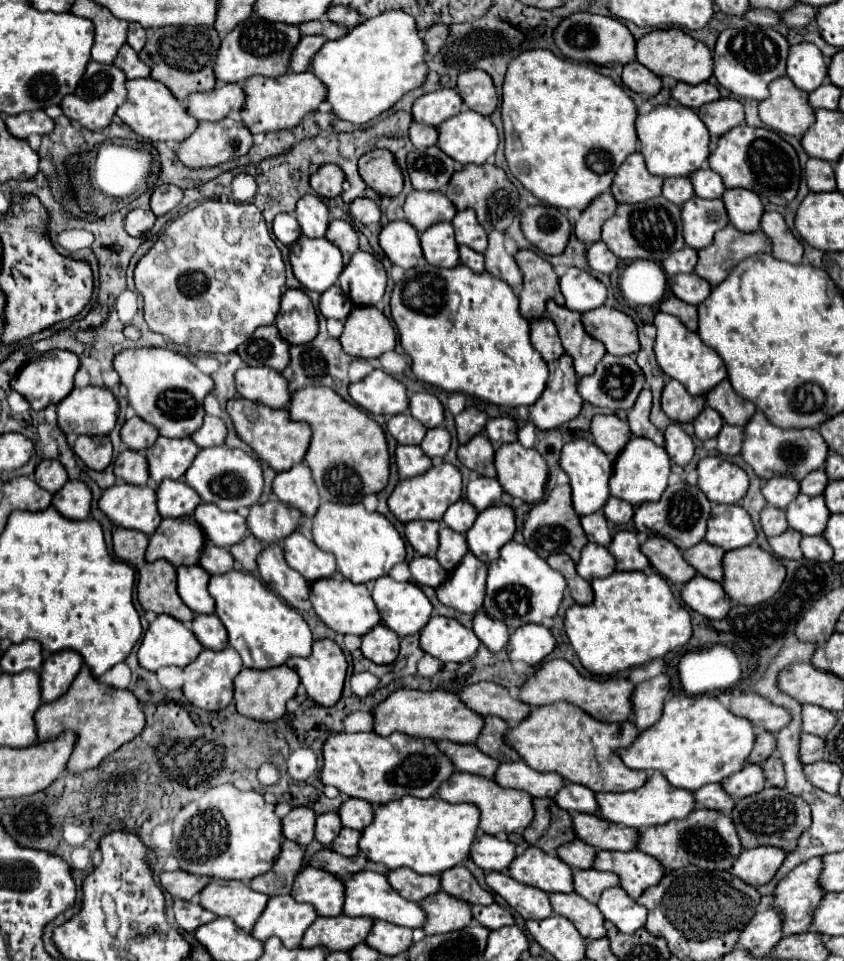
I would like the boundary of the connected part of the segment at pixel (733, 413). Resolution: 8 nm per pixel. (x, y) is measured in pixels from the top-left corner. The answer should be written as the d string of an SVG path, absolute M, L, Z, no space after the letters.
M722 380L716 388L712 388L706 394L706 402L710 408L714 408L716 412L720 412L720 416L724 418L726 424L730 422L746 422L754 416L756 406L748 400L744 400L742 396L738 396L730 384L730 380Z

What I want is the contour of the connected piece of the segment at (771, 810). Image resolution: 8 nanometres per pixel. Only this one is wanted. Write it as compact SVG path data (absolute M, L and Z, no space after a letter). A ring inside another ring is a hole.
M760 732L756 736L754 748L752 748L750 756L746 758L746 762L762 764L764 778L770 786L764 788L762 792L754 794L754 796L746 796L744 800L738 800L734 810L732 810L732 822L736 826L738 838L740 838L744 848L776 846L776 848L782 848L786 854L790 854L796 848L800 834L812 822L812 816L810 816L810 808L808 808L808 804L804 804L804 800L800 800L796 796L788 796L788 792L784 792L784 788L782 788L784 786L784 766L780 764L780 758L772 758L772 754L776 752L774 740L776 738L770 732ZM772 786L776 786L776 788L772 788Z

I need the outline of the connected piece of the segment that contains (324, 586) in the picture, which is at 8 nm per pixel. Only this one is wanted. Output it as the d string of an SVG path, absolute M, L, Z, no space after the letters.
M338 572L330 578L322 578L312 584L310 602L314 606L314 612L322 618L322 622L340 634L364 636L380 622L380 614L372 600L370 588L366 584L352 584L348 578L344 578Z

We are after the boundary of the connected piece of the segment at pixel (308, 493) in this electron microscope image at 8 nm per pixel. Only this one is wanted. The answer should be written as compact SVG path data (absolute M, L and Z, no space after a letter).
M306 462L296 464L294 468L280 472L274 478L272 484L274 494L286 502L296 506L298 510L302 510L308 518L312 518L316 514L316 510L320 508L320 496L318 496L318 488L314 484L312 472L306 466Z

